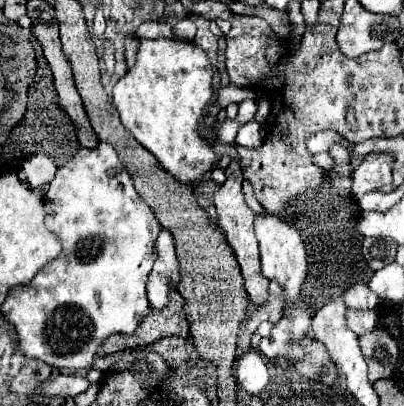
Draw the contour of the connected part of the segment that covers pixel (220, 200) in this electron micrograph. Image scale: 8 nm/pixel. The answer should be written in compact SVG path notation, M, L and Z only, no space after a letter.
M231 160L231 164L225 170L225 174L227 174L225 184L213 196L215 198L215 206L217 206L217 222L221 224L221 230L227 236L227 242L229 242L229 246L233 248L233 252L235 252L235 256L239 260L239 266L241 266L241 274L245 278L245 288L247 288L249 300L253 304L261 304L269 296L269 280L263 278L263 274L259 270L261 268L259 266L259 244L257 244L257 238L255 238L255 232L253 232L255 212L249 210L249 206L245 204L245 198L243 198L243 190L241 190L243 172L241 172L239 162L237 160Z

